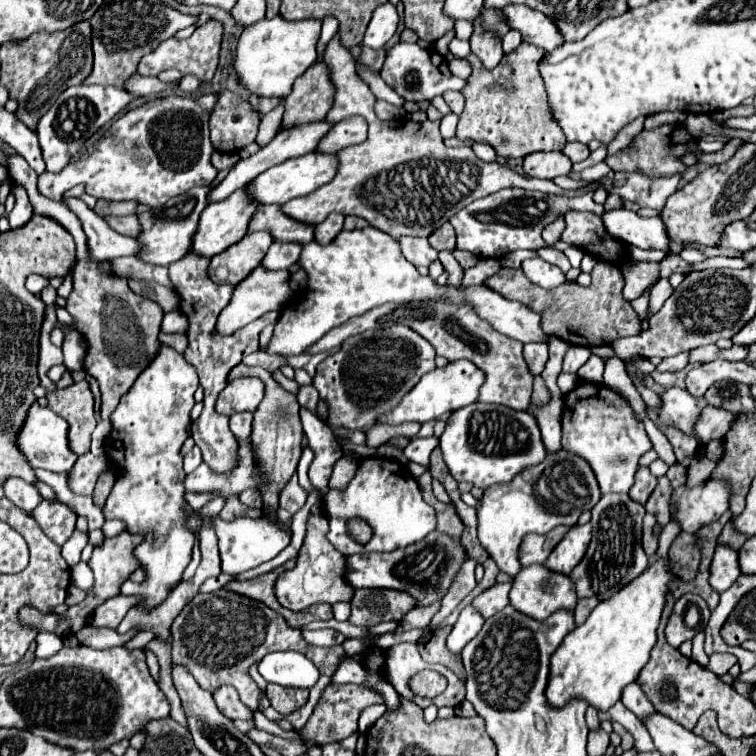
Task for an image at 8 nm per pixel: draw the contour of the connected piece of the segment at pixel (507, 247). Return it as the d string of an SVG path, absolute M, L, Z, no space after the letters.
M504 188L492 196L480 198L454 214L450 224L456 230L456 248L468 250L480 258L502 258L514 250L540 250L544 248L542 230L552 224L556 218L564 216L568 210L592 210L604 212L600 204L592 200L592 192L574 198L562 198L560 194L544 194L544 192L530 192L520 188Z

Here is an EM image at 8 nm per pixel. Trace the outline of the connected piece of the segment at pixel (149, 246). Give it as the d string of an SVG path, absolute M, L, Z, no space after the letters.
M212 186L192 188L186 194L172 198L164 208L146 210L146 212L142 212L138 216L140 218L140 224L142 224L142 234L138 236L138 240L144 244L144 250L140 252L140 258L142 260L146 260L150 264L168 266L168 264L184 258L190 252L192 234L196 232L198 218L202 214L202 210L210 204L208 202L208 190L212 190Z

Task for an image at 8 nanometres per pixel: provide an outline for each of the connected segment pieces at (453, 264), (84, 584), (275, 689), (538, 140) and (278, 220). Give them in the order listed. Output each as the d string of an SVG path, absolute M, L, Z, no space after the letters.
M440 252L440 262L444 266L444 272L448 274L448 286L462 286L462 276L464 276L464 270L462 266L456 262L456 258L452 256L452 252Z
M80 562L80 564L76 564L74 568L72 568L72 578L74 578L74 584L78 586L78 588L82 588L82 590L92 590L92 582L94 582L94 574L92 574L92 570L90 570L90 566L86 564L86 562Z
M268 686L268 698L276 712L282 716L292 714L294 710L302 708L308 702L308 690L292 690L284 686Z
M522 42L512 54L506 54L494 70L484 68L482 62L470 54L468 62L472 66L472 74L466 78L466 86L462 90L466 106L460 114L456 138L486 142L504 158L524 158L532 152L562 150L566 138L558 122L552 118L544 80L538 72L538 64L546 54L546 50Z
M260 206L250 222L248 232L256 230L268 230L278 242L308 244L314 240L314 226L288 218L282 212L282 206Z

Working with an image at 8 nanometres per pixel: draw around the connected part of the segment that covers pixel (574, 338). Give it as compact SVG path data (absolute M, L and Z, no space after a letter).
M598 262L592 270L592 284L580 286L578 282L564 282L558 288L544 290L536 284L532 284L522 270L514 268L502 268L498 274L486 280L486 286L496 290L508 300L518 300L530 310L538 312L542 316L542 330L548 336L556 336L568 344L576 346L606 346L612 344L616 338L624 336L636 336L642 332L640 318L622 298L624 278L622 272L608 262Z

